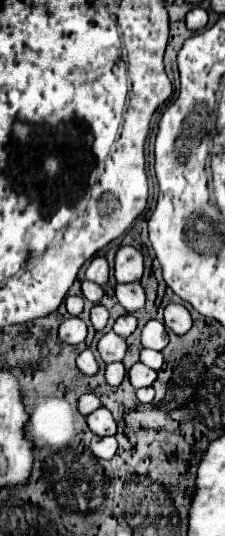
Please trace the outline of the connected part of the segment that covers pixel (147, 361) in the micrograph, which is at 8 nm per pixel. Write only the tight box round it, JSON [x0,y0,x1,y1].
[141,350,163,370]

